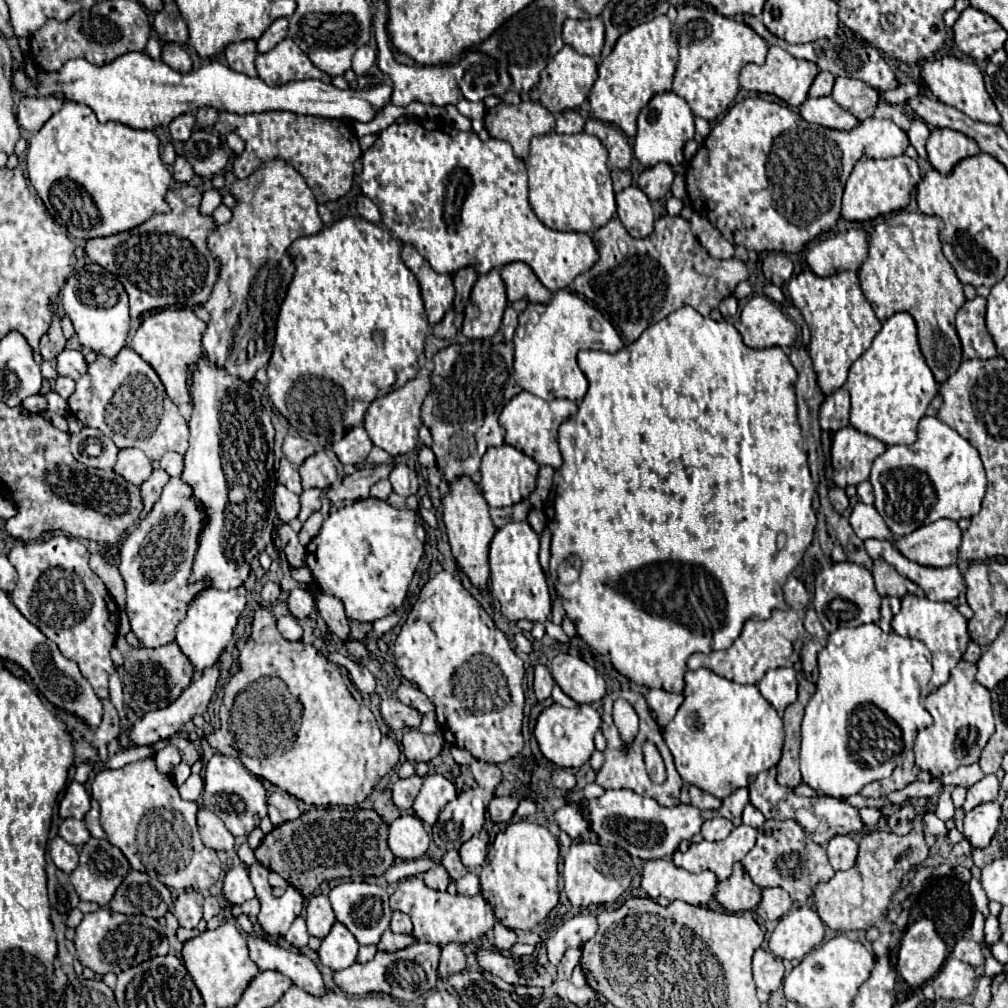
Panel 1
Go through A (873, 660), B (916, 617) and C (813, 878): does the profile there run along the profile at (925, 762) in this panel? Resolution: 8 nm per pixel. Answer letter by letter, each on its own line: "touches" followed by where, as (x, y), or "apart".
A: touches (929, 713)
B: touches (949, 675)
C: apart

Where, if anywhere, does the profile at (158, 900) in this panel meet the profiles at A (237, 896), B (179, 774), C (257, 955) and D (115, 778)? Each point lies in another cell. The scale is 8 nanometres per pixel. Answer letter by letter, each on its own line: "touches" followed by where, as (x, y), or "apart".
A: apart
B: apart
C: apart
D: touches (155, 878)

